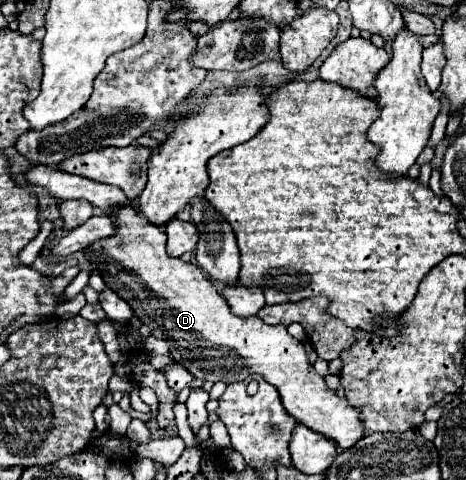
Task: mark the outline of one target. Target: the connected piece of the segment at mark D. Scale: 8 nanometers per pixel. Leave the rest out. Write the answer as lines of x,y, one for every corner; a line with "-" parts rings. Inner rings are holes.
120,208
112,220
116,222
116,234
88,246
84,250
88,262
100,270
106,286
132,306
142,324
154,330
156,338
172,344
170,356
194,378
234,384
248,374
260,374
278,388
290,416
332,440
338,450
348,450
366,436
358,410
326,386
324,376
312,368
302,342
292,338
286,326
268,326
258,316
240,318
232,314
228,302
204,272
194,264
168,256
164,230
150,224
136,210

